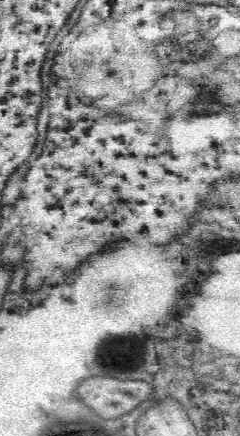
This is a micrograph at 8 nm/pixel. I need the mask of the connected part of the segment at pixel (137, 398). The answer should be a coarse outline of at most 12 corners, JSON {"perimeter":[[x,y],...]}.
{"perimeter":[[90,378],[80,394],[118,418],[152,398],[142,380]]}

